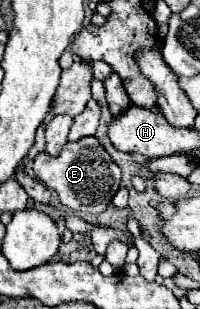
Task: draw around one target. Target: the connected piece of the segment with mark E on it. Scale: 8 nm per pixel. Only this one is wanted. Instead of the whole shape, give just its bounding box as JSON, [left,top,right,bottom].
[34,137,120,215]

